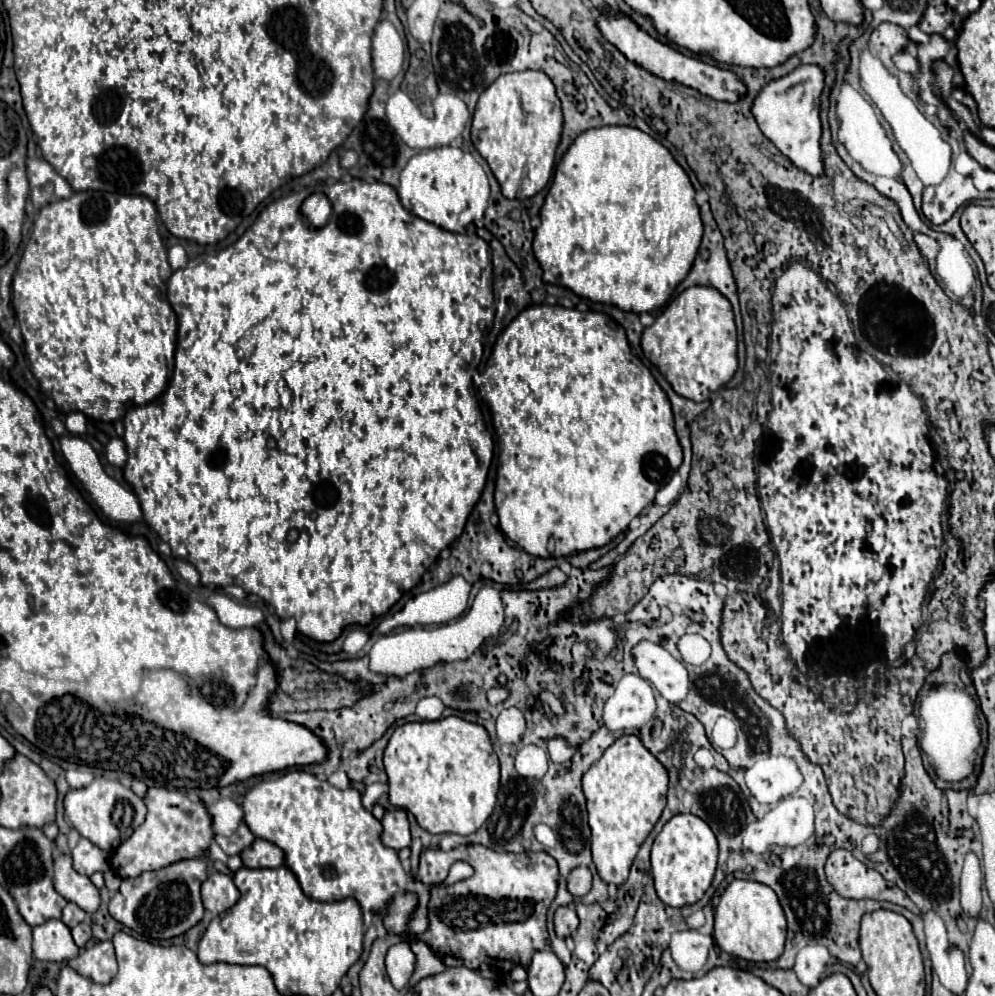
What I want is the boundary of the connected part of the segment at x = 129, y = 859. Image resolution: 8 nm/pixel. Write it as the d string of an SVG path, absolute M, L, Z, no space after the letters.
M150 787L144 803L148 807L144 825L140 825L140 829L136 829L136 833L132 833L110 857L110 865L120 877L138 877L142 871L158 871L180 859L200 857L206 851L214 833L204 803L188 799L178 789L164 787Z

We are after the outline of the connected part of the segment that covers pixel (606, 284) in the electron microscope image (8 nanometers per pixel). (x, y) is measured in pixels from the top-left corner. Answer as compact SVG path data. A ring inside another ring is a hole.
M606 125L600 129L588 129L588 133L582 133L566 151L566 155L562 157L560 165L554 171L554 181L548 189L544 207L540 209L540 227L536 229L536 237L534 237L534 255L538 259L538 263L542 265L544 271L544 281L546 283L556 283L556 285L564 285L568 289L572 289L576 295L586 297L590 301L598 301L598 303L608 303L608 305L616 305L622 311L634 311L634 313L644 313L644 311L656 311L660 309L674 293L674 289L678 287L678 283L688 275L694 257L698 253L700 241L702 241L702 221L700 221L700 209L694 201L694 187L686 175L686 171L676 163L676 159L672 157L672 153L658 143L656 139L652 139L648 133L636 129L636 127L616 127L616 125Z

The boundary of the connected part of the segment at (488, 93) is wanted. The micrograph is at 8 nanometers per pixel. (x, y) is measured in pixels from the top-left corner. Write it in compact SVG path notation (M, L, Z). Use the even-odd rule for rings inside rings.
M520 71L500 75L478 99L472 117L472 143L490 165L498 179L504 197L516 199L522 187L524 171L524 199L542 191L554 169L556 147L562 135L562 103L556 87L544 71Z

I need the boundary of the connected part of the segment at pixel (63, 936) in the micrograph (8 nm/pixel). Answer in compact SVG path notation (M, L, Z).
M60 919L34 927L34 957L40 961L70 961L80 953L70 929Z

